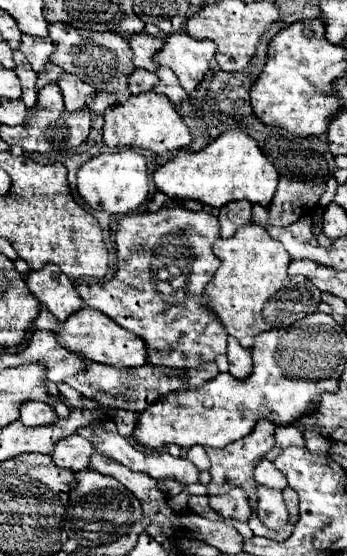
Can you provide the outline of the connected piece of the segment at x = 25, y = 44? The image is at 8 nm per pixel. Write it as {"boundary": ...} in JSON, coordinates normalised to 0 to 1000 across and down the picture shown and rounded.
{"boundary":[[[66,61],[66,72],[61,72],[61,86],[55,86],[55,90],[72,97],[72,104],[84,108],[89,122],[95,122],[101,129],[118,129],[124,119],[135,115],[135,108],[141,108],[141,101],[147,101],[153,90],[159,90],[159,79],[141,67],[112,68],[101,65],[72,65],[72,61]]]}

